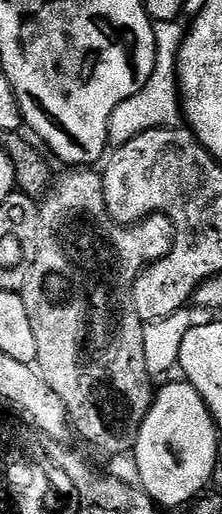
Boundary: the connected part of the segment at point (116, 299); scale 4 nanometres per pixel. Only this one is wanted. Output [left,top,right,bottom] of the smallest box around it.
[21,169,175,455]

